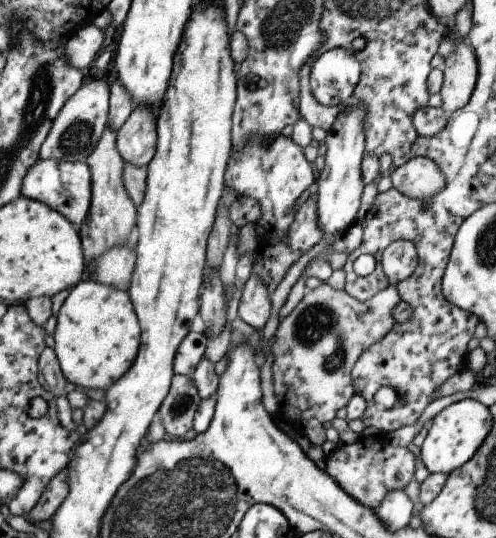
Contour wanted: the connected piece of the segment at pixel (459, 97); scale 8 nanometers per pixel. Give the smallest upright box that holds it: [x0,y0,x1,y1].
[441,30,478,113]

